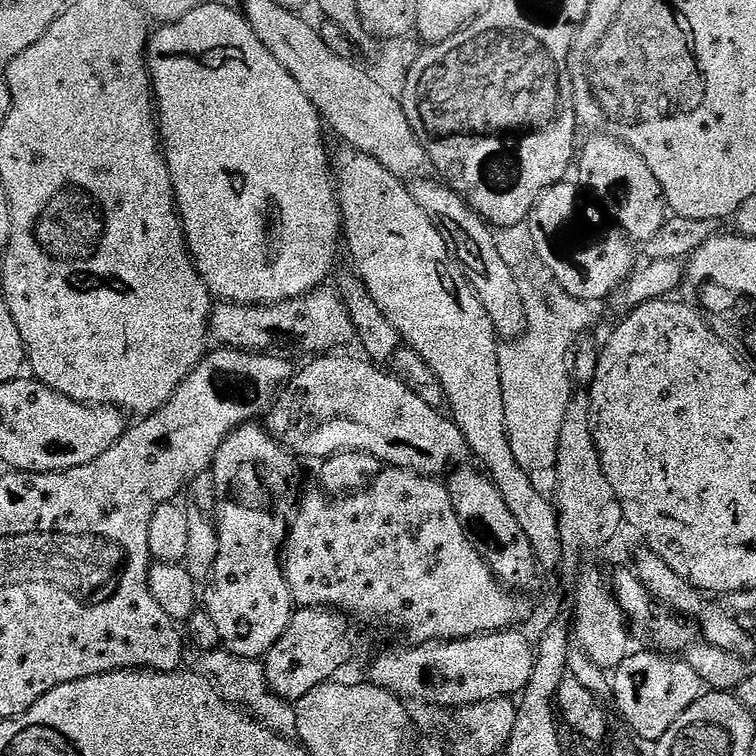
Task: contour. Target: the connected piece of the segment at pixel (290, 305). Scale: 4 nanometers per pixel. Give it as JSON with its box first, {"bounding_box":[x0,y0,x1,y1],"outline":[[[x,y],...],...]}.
{"bounding_box":[208,286,354,358],"outline":[[[321,286],[313,290],[313,292],[305,292],[303,296],[295,296],[292,300],[283,300],[277,304],[230,304],[227,302],[220,302],[213,307],[212,317],[208,320],[208,330],[211,339],[217,345],[225,348],[237,348],[239,352],[258,352],[261,354],[271,354],[281,358],[293,358],[292,356],[300,355],[303,358],[315,358],[321,354],[331,353],[339,344],[344,344],[349,339],[353,339],[354,333],[352,331],[352,323],[350,322],[350,314],[346,310],[346,306],[342,302],[339,291],[335,287],[328,288],[329,286]]]}

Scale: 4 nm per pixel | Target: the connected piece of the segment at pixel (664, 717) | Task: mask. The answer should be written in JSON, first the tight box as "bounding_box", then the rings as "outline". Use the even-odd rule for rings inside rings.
{"bounding_box":[610,651,702,742],"outline":[[[633,651],[610,676],[611,699],[616,700],[621,718],[638,739],[649,742],[660,740],[662,734],[666,734],[666,730],[670,730],[670,726],[674,726],[674,722],[678,722],[684,711],[702,695],[698,674],[694,674],[687,659],[669,658],[656,652]]]}

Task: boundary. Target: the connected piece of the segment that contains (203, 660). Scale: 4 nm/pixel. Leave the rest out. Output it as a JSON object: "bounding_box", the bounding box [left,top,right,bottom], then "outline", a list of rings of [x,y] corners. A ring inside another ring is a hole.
{"bounding_box":[197,648,297,739],"outline":[[[219,648],[203,653],[198,659],[197,669],[205,675],[219,690],[220,696],[229,703],[245,706],[245,709],[261,724],[274,733],[288,739],[297,737],[297,714],[295,707],[269,690],[266,682],[264,665],[260,660],[252,660],[235,656],[227,649]]]}

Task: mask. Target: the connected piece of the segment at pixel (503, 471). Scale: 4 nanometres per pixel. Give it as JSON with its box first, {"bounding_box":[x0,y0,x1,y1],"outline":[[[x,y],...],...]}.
{"bounding_box":[330,146,564,573],"outline":[[[347,146],[341,147],[341,152],[335,153],[334,159],[331,161],[330,167],[332,170],[332,178],[336,190],[336,200],[340,203],[340,219],[342,221],[342,236],[346,241],[346,252],[352,255],[352,264],[355,271],[363,280],[366,290],[370,294],[370,298],[374,298],[374,302],[378,306],[378,310],[382,310],[382,314],[386,314],[390,326],[394,326],[394,330],[398,330],[401,341],[407,347],[413,348],[422,358],[422,362],[426,362],[426,366],[430,366],[430,370],[434,370],[434,374],[438,382],[441,383],[444,391],[444,398],[447,407],[452,407],[450,411],[450,419],[458,426],[458,430],[466,438],[468,443],[469,453],[476,456],[475,463],[486,473],[492,485],[498,490],[498,494],[502,494],[502,502],[506,502],[506,510],[510,510],[510,514],[514,514],[514,519],[517,520],[518,526],[522,526],[526,538],[530,538],[532,549],[536,555],[536,563],[541,569],[544,568],[548,572],[555,573],[560,565],[564,563],[564,547],[560,541],[560,520],[556,517],[556,506],[551,499],[548,500],[544,496],[540,496],[540,492],[536,489],[536,484],[533,477],[525,470],[518,466],[518,462],[514,458],[514,452],[510,450],[510,442],[508,441],[508,427],[506,426],[506,410],[502,402],[502,382],[500,381],[500,353],[498,351],[498,337],[496,328],[490,322],[490,318],[486,314],[486,310],[482,306],[482,302],[478,298],[478,294],[468,285],[468,279],[463,276],[460,269],[456,267],[456,261],[452,255],[446,250],[446,242],[442,242],[442,234],[438,234],[438,230],[434,230],[434,222],[430,222],[430,218],[426,218],[426,210],[422,210],[422,206],[418,206],[418,202],[414,202],[414,198],[410,194],[408,184],[401,180],[400,177],[390,174],[390,170],[386,170],[386,166],[382,166],[374,158],[363,156],[354,148]]]}

